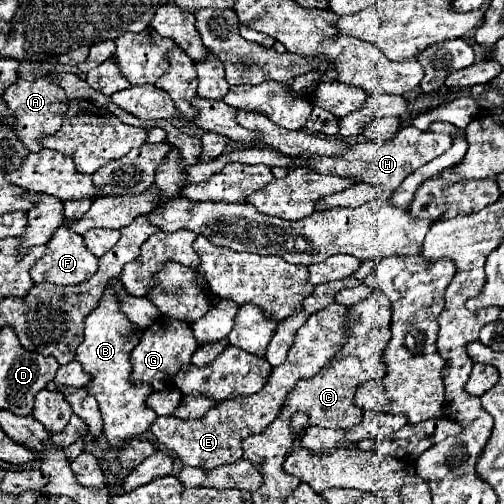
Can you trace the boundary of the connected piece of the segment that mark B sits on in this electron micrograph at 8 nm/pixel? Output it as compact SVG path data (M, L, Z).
M105 288L99 308L91 312L85 320L85 340L77 348L77 362L87 374L91 374L91 384L87 384L85 388L99 402L99 410L105 424L103 432L113 446L121 446L131 438L141 436L157 418L155 412L145 406L145 398L153 392L153 388L149 384L131 382L129 354L141 340L141 336L141 330L131 324L127 316L123 316L117 292L113 288Z

